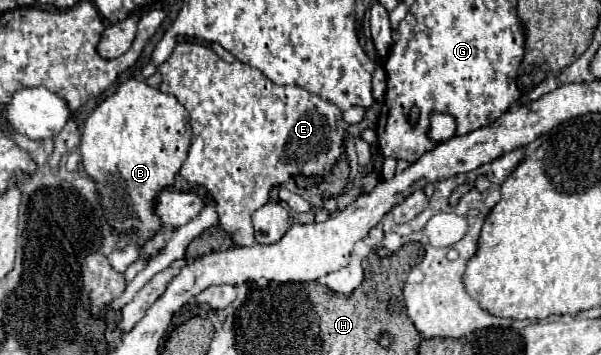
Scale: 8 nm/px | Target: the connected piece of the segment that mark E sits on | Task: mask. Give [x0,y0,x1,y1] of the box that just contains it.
[157,41,347,247]

